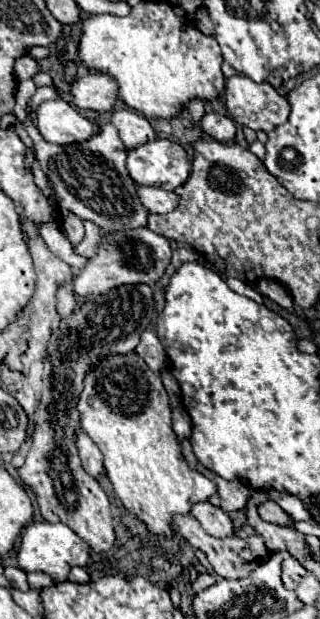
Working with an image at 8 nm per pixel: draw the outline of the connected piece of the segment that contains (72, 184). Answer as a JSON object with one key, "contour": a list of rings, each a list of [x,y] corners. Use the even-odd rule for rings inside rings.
{"contour":[[[27,118],[25,130],[33,140],[35,158],[45,174],[45,178],[51,182],[59,206],[67,208],[75,216],[83,220],[91,220],[97,226],[101,226],[103,232],[111,230],[131,230],[139,226],[147,226],[147,210],[143,210],[135,184],[131,188],[131,178],[125,168],[127,150],[123,142],[119,142],[115,126],[101,124],[99,132],[95,132],[85,142],[75,142],[67,146],[49,144],[41,138],[35,124]]]}

